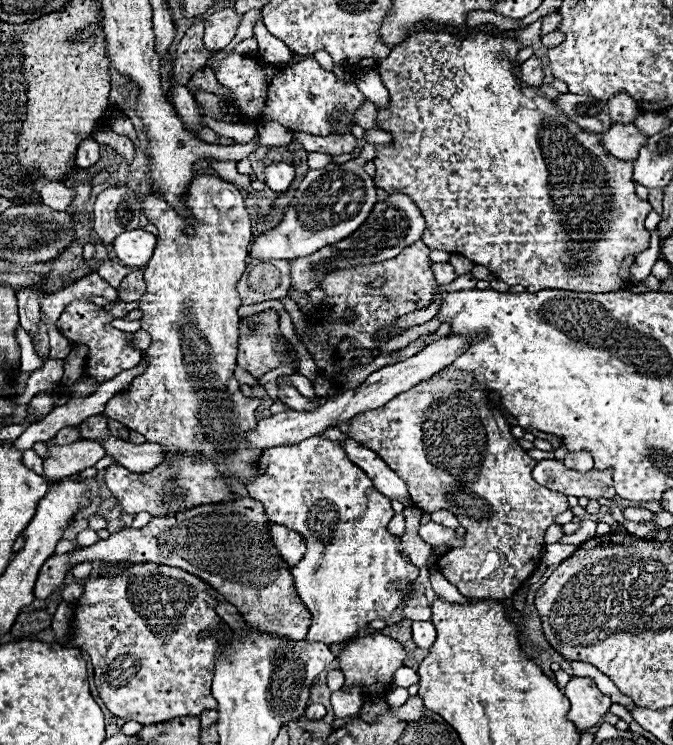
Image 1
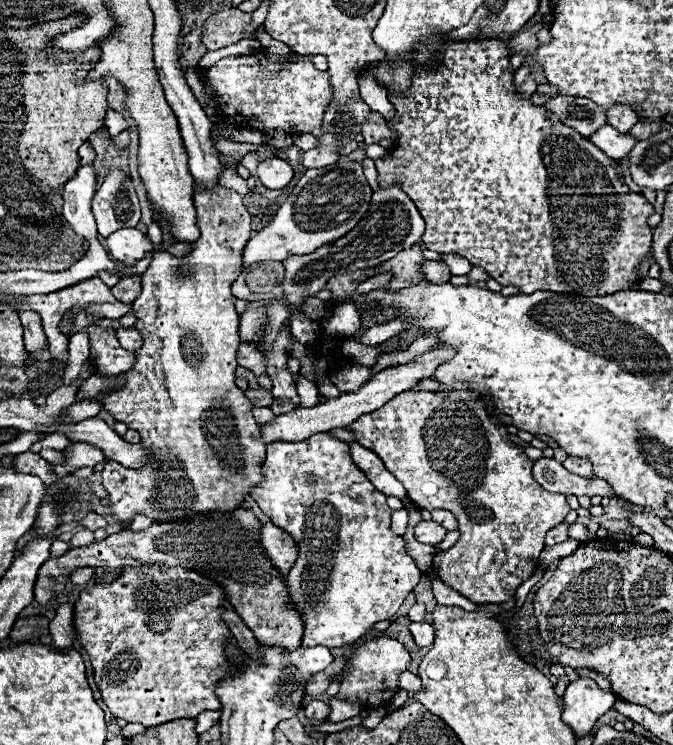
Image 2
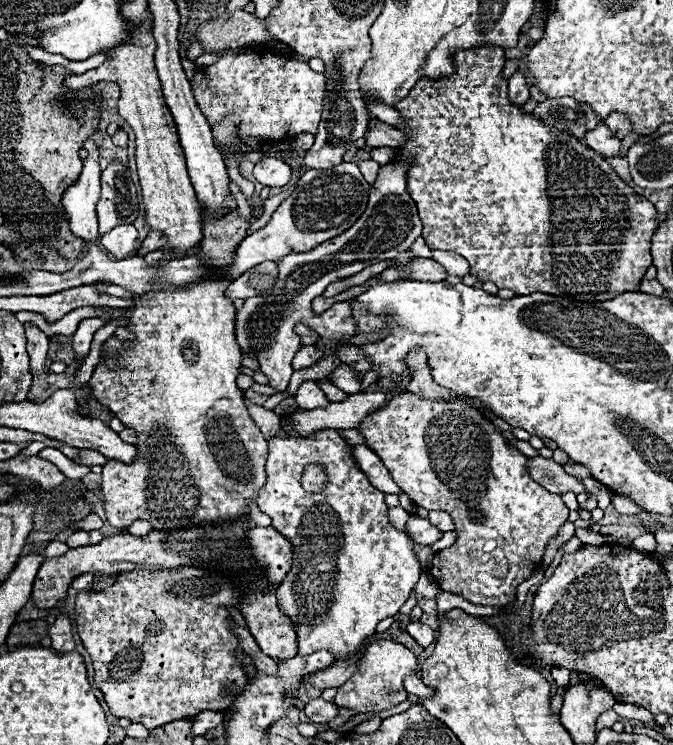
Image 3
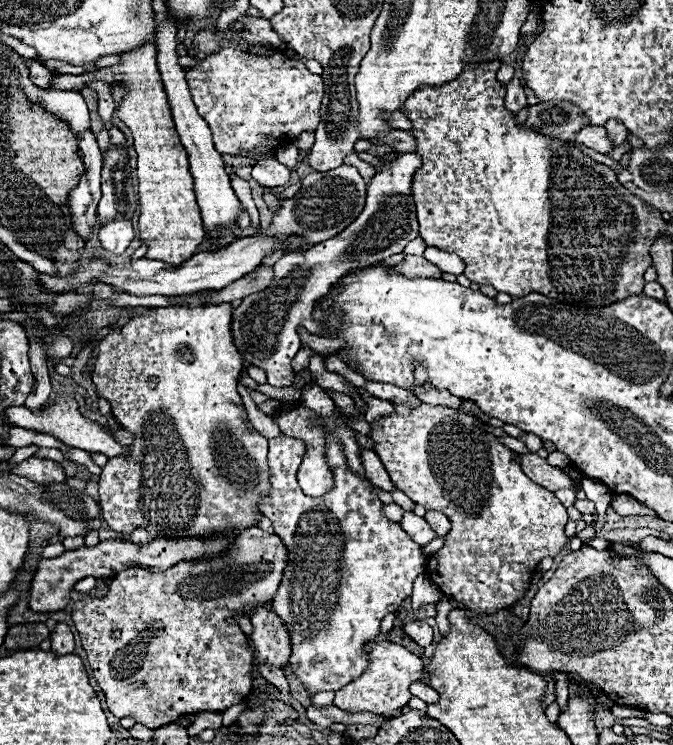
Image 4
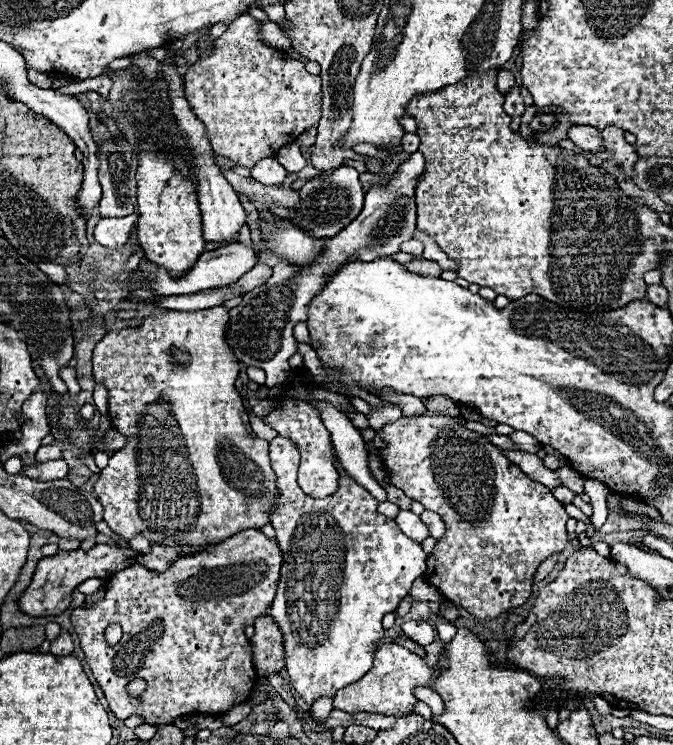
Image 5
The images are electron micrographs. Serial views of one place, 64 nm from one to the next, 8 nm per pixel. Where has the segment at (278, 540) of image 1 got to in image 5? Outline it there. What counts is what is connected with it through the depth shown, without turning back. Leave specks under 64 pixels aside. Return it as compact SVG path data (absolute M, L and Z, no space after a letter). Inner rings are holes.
M250 528L204 552L178 558L166 572L154 572L142 564L120 570L108 580L106 598L102 602L74 608L72 626L80 636L86 662L116 718L124 720L136 714L142 716L146 724L158 726L192 712L224 714L232 706L246 702L254 688L256 670L252 664L252 644L244 636L244 626L250 626L256 616L268 612L276 596L280 568L282 550L278 542L264 532ZM110 624L120 624L124 630L122 640L114 646L108 646L104 634ZM136 678L148 682L148 688L140 698L130 696L126 690L128 682Z

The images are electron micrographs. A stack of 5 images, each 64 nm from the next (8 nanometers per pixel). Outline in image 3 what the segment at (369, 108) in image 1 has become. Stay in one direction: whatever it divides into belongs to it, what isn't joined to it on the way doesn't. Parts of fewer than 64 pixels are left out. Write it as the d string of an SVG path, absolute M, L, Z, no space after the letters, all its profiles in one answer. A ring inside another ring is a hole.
M374 120L374 126L366 132L366 144L376 148L376 146L390 146L390 148L402 148L406 142L406 134L396 130L394 126L382 122L382 120Z

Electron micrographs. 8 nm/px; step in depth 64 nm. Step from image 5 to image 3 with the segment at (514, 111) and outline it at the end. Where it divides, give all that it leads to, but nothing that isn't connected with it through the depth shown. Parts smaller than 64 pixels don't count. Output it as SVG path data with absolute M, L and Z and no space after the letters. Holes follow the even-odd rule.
M514 72L508 82L510 82L508 84L508 96L510 96L510 100L514 104L518 104L518 106L526 104L528 98L530 98L530 84L526 82L524 72Z

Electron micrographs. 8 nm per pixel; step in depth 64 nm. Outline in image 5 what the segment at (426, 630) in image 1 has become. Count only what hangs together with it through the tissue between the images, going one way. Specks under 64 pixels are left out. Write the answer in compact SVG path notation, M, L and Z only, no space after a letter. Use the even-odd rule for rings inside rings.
M410 620L402 624L402 630L408 638L412 638L414 642L418 642L420 646L426 646L434 640L434 628L428 622L418 622L418 620Z

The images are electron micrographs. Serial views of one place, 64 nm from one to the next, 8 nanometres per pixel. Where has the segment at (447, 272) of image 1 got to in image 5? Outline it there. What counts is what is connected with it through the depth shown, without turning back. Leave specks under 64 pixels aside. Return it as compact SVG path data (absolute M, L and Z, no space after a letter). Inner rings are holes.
M418 258L418 260L408 262L408 264L404 264L404 268L406 268L408 272L420 274L420 276L440 276L440 274L442 274L442 270L440 270L436 264L428 262L428 260L424 260L424 258Z

